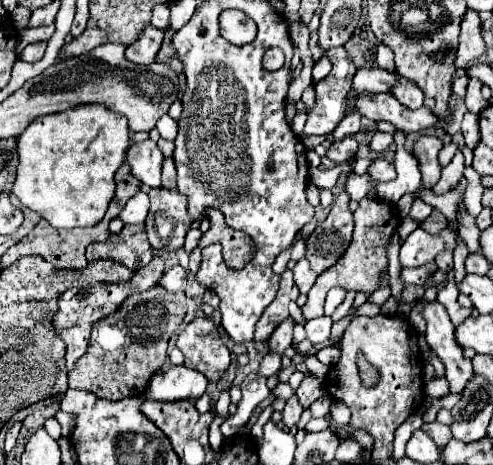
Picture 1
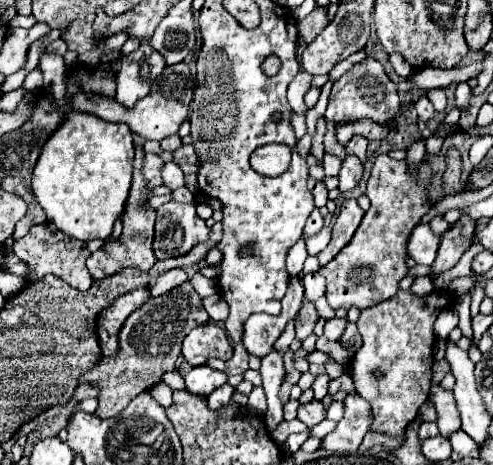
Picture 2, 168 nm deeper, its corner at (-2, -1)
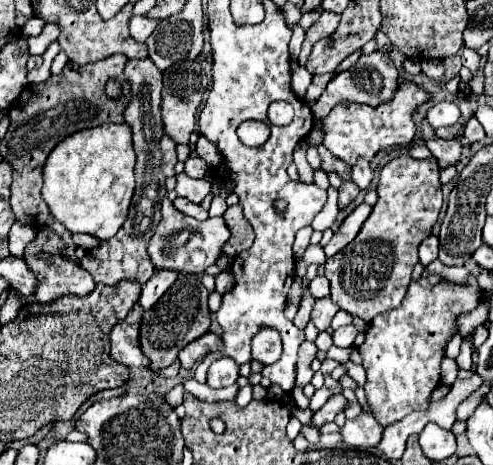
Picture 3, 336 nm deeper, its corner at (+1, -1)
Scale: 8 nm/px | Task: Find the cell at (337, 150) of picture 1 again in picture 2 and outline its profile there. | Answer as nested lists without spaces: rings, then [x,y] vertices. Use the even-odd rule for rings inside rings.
[[[346,156],[346,160],[342,162],[342,170],[338,174],[338,180],[340,180],[338,190],[340,192],[348,192],[348,190],[356,188],[360,178],[362,178],[362,164],[360,164],[360,160],[356,156]]]

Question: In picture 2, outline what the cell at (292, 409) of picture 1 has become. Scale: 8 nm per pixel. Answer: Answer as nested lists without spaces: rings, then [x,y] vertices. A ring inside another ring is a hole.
[[[312,400],[310,404],[302,404],[298,410],[298,420],[302,420],[308,428],[316,426],[326,418],[326,408],[320,400]]]

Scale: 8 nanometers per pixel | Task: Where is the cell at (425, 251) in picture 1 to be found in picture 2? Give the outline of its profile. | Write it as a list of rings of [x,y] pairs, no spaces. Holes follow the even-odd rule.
[[[420,224],[410,236],[408,250],[418,264],[432,264],[438,252],[438,244],[440,244],[440,238],[432,232],[430,224]]]

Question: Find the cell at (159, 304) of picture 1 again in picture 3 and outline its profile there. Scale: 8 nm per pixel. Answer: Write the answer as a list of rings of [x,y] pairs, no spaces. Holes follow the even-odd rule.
[[[181,274],[177,282],[159,298],[159,302],[151,310],[145,310],[139,328],[139,344],[141,352],[149,358],[147,370],[157,372],[171,366],[177,360],[181,348],[185,348],[191,340],[195,340],[197,336],[209,330],[211,312],[207,308],[207,296],[209,292],[201,286],[199,276]]]

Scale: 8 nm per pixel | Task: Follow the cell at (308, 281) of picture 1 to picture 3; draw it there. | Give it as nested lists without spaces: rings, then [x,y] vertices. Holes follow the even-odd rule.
[[[315,276],[309,282],[309,290],[311,290],[313,298],[325,298],[325,296],[329,296],[329,280],[325,276]]]

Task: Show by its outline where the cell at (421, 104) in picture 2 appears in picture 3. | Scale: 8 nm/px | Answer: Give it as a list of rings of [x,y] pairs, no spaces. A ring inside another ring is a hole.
[[[427,118],[421,120],[421,126],[419,126],[421,134],[423,134],[425,145],[431,151],[431,154],[435,154],[439,158],[439,166],[447,166],[447,164],[455,164],[461,156],[463,146],[461,146],[461,138],[453,138],[453,140],[443,140],[435,135],[435,132],[431,130]]]

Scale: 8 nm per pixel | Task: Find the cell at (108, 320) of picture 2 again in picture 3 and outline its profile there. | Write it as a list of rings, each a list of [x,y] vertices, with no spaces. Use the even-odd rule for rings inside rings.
[[[135,304],[125,320],[119,320],[111,330],[111,358],[129,368],[147,368],[149,360],[139,352],[139,320],[143,308]]]

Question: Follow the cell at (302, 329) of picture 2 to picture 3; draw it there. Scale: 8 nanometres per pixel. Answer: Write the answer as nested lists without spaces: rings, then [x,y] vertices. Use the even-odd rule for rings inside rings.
[[[321,298],[315,302],[313,312],[311,312],[311,322],[315,324],[317,330],[327,330],[333,316],[339,312],[339,308],[335,308],[335,304],[331,302],[331,298]]]

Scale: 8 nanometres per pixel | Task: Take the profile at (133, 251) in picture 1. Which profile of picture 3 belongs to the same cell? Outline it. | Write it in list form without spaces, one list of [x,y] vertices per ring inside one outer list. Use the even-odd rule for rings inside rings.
[[[151,58],[141,60],[127,60],[125,64],[125,78],[131,84],[131,102],[125,108],[125,122],[133,130],[133,150],[137,154],[135,164],[135,194],[129,206],[129,214],[121,230],[103,242],[99,248],[89,250],[79,262],[81,266],[93,276],[95,282],[101,284],[117,284],[119,280],[137,280],[145,284],[155,268],[147,254],[147,244],[151,236],[155,234],[155,226],[161,220],[161,200],[165,198],[165,176],[161,172],[161,152],[159,152],[159,140],[163,136],[163,124],[159,120],[159,100],[161,100],[161,72],[155,68]]]

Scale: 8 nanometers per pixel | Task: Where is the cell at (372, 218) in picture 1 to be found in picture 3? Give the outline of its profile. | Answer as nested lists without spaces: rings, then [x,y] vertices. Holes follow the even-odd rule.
[[[393,158],[381,168],[377,196],[377,204],[355,240],[333,258],[327,258],[325,264],[325,276],[331,282],[331,300],[341,310],[359,316],[365,322],[371,322],[381,312],[397,308],[407,292],[413,266],[419,262],[417,246],[431,234],[441,210],[437,158]]]

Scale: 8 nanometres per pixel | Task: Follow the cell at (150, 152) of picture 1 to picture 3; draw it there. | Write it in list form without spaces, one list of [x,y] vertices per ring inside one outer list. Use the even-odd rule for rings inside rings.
[[[185,172],[177,174],[177,186],[175,186],[175,192],[195,204],[199,204],[209,192],[211,192],[211,184],[207,184],[207,180],[193,180],[189,178]]]

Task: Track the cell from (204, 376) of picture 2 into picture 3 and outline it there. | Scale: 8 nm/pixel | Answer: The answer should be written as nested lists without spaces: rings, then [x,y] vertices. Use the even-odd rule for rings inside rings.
[[[217,360],[211,364],[209,372],[207,372],[207,386],[211,388],[225,388],[235,384],[235,380],[239,378],[239,366],[231,360]]]

